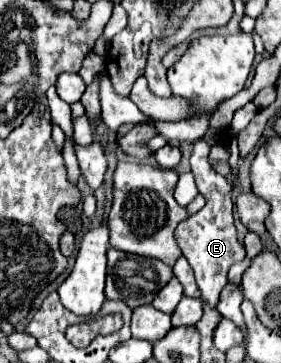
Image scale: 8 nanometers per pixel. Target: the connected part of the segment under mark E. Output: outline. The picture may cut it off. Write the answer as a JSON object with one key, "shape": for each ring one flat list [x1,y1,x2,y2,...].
{"shape":[[197,139,193,143,191,173,195,175,195,183,197,183,199,193,205,197,205,207,177,225,175,239,177,239,183,255,187,257,189,265,195,271,195,279,201,289,201,299,213,307,213,305,217,305,221,289,227,285,229,267,235,263,241,263,247,253,241,247,241,243,237,241,237,231,235,231,235,223,233,223,231,185,225,177,215,175,215,171,211,169,211,165,207,161,209,149,211,149,211,145,205,139]]}

